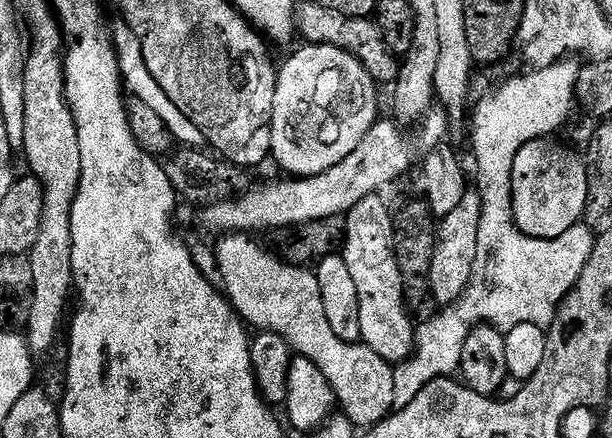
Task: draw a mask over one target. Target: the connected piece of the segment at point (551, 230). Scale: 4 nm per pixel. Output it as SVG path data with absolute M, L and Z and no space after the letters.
M537 139L516 153L512 169L514 223L537 239L552 240L585 218L588 177L585 158L554 139Z

